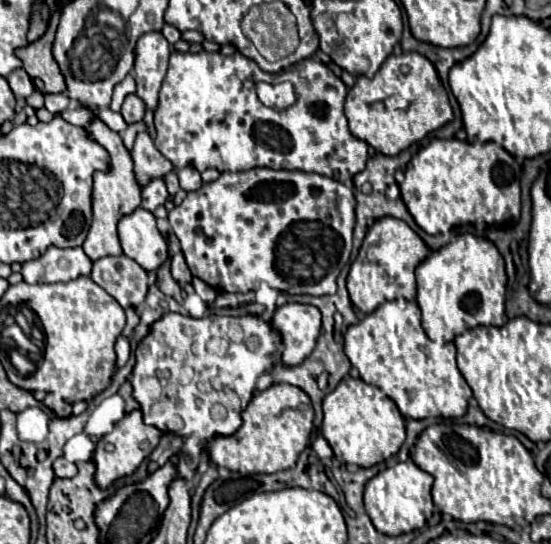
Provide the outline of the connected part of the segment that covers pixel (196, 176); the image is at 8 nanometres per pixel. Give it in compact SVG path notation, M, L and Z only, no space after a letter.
M186 166L182 170L178 170L178 178L180 178L180 186L182 190L186 192L192 192L192 190L198 190L202 186L202 178L200 178L200 172Z

